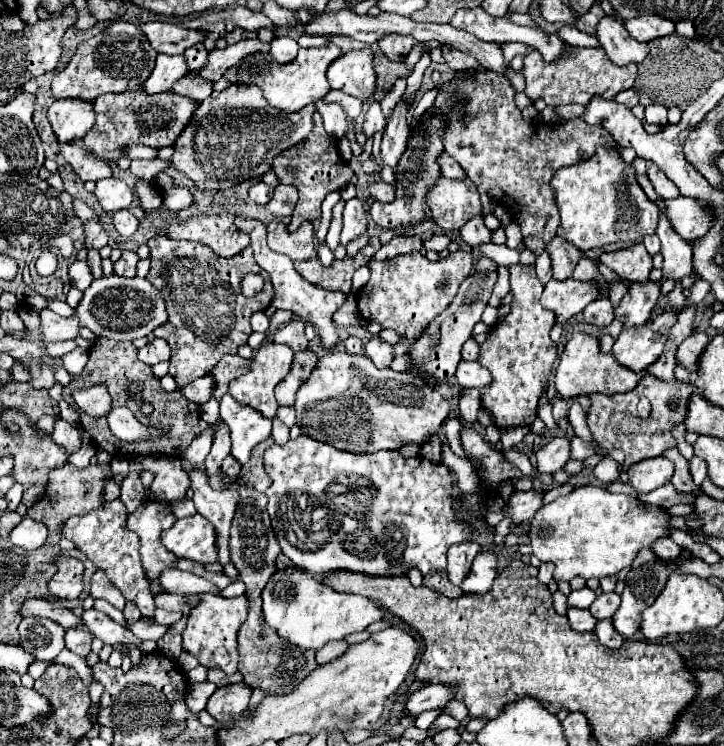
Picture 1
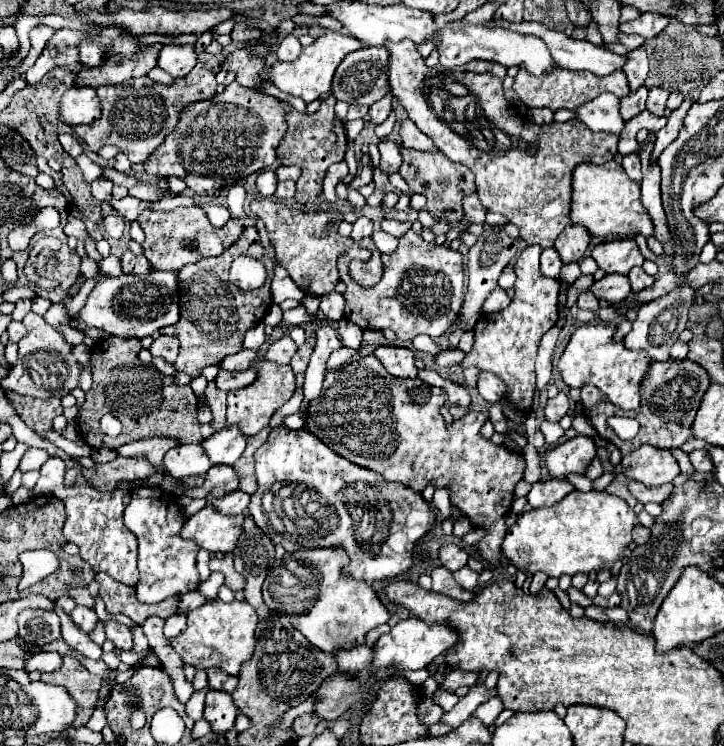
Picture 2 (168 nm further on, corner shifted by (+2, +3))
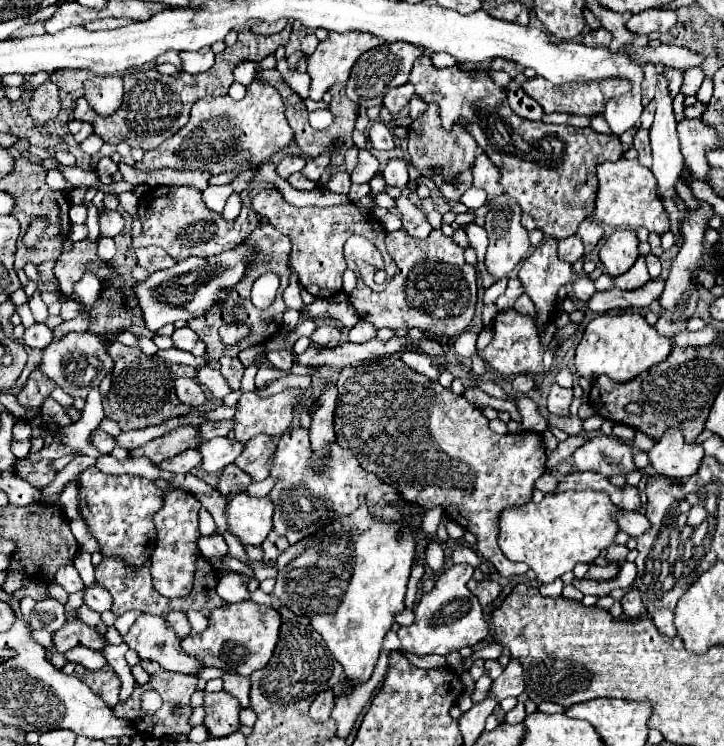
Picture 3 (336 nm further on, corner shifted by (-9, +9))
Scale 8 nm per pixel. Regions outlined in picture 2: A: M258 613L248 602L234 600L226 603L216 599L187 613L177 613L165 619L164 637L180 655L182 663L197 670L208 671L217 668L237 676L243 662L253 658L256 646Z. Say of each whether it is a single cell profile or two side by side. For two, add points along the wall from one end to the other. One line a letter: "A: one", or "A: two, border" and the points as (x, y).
A: two, border (187, 613), (185, 629), (169, 640)

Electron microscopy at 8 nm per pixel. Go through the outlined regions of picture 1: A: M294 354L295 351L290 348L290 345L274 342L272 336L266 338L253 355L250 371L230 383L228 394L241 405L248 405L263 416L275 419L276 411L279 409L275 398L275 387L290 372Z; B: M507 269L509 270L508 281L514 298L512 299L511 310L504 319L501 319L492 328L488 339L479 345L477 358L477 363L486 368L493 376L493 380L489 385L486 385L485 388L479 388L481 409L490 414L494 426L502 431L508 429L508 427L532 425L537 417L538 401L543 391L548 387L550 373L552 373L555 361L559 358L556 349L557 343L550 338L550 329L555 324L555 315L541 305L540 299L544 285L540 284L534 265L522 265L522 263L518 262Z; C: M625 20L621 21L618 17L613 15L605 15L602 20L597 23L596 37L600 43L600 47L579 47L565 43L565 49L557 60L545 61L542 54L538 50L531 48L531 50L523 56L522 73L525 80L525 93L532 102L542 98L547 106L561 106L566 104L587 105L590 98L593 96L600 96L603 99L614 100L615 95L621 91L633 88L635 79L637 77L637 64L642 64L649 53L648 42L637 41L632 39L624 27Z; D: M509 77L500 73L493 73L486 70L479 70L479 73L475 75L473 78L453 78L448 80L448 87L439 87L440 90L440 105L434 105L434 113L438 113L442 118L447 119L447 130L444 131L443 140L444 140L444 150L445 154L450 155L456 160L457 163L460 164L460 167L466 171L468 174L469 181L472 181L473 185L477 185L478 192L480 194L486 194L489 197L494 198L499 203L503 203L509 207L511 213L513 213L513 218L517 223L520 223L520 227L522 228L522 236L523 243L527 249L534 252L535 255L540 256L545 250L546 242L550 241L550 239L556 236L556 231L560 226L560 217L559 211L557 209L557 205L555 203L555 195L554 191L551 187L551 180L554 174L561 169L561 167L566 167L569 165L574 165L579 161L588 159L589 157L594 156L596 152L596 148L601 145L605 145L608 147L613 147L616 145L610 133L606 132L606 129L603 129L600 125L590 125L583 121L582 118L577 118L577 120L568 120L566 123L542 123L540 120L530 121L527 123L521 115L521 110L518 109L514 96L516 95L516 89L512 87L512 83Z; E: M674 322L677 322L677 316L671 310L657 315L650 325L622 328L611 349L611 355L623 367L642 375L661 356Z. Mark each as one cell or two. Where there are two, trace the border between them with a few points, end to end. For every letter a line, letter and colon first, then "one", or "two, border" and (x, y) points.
A: one
B: one
C: two, border (601, 45), (605, 54), (614, 63), (619, 65), (636, 64)
D: one
E: one

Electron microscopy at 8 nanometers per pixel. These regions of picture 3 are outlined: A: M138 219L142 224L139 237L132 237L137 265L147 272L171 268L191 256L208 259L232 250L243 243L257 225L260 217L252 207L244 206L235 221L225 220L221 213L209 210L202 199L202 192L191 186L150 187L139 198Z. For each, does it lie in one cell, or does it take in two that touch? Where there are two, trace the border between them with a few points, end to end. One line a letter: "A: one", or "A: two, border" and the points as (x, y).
A: two, border (135, 249), (146, 245), (159, 246), (176, 261)

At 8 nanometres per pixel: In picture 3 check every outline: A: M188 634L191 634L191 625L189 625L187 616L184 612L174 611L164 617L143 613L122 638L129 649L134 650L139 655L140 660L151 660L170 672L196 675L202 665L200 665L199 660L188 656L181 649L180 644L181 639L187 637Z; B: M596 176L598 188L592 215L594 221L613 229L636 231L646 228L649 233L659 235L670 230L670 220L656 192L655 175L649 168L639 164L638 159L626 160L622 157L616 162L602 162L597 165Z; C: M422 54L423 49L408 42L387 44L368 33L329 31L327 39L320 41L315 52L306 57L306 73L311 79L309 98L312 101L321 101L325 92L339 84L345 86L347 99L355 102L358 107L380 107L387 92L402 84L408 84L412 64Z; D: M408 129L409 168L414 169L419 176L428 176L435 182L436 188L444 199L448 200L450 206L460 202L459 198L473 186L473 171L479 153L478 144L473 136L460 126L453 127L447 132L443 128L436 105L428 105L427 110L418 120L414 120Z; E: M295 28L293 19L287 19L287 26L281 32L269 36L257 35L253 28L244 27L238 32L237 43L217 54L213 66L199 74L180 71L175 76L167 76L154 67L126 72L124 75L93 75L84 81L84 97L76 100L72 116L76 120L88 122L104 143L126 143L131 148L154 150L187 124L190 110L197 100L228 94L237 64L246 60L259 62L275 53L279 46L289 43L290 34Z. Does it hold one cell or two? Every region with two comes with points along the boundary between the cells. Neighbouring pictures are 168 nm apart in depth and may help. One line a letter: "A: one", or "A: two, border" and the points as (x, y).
A: two, border (164, 617), (165, 624), (180, 639)
B: one
C: two, border (383, 43), (377, 47), (367, 49), (354, 62), (350, 67), (345, 85)
D: one
E: two, border (122, 75), (123, 95), (121, 103), (111, 115), (98, 115), (88, 105), (84, 96)

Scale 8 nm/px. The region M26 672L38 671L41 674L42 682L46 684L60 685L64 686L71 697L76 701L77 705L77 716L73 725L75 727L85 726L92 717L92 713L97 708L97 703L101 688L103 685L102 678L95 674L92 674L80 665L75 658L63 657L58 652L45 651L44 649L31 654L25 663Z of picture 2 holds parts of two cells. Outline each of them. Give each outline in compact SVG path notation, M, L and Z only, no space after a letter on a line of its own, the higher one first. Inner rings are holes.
M44 649L31 654L26 659L26 672L38 671L40 673L50 673L62 667L63 656L54 651L45 651Z
M63 657L62 667L50 673L41 674L42 682L64 686L76 701L77 716L73 725L85 726L97 708L102 678L92 674L75 658Z

